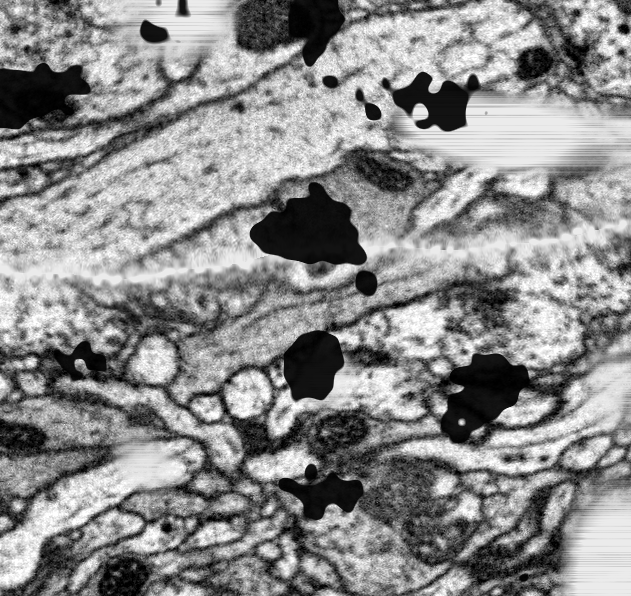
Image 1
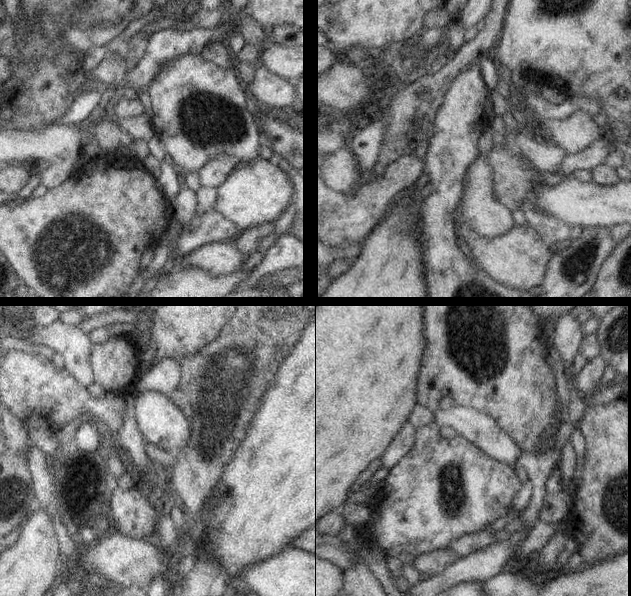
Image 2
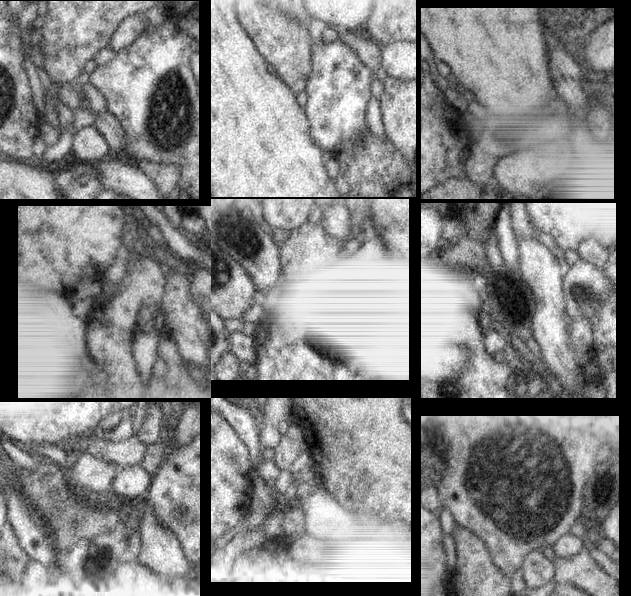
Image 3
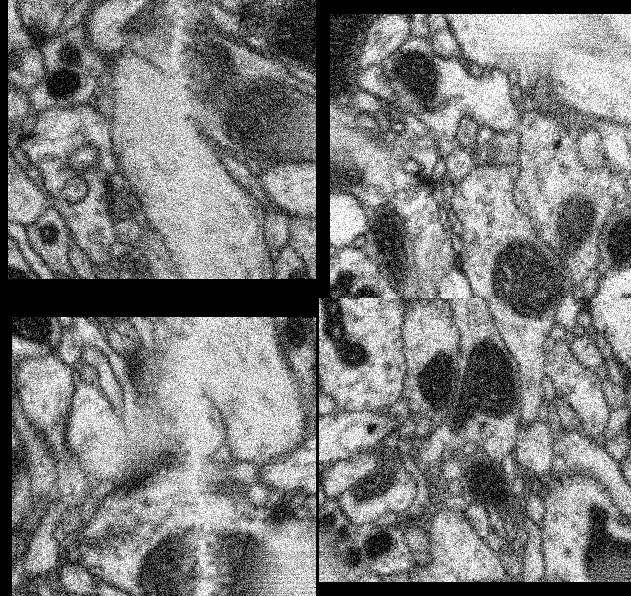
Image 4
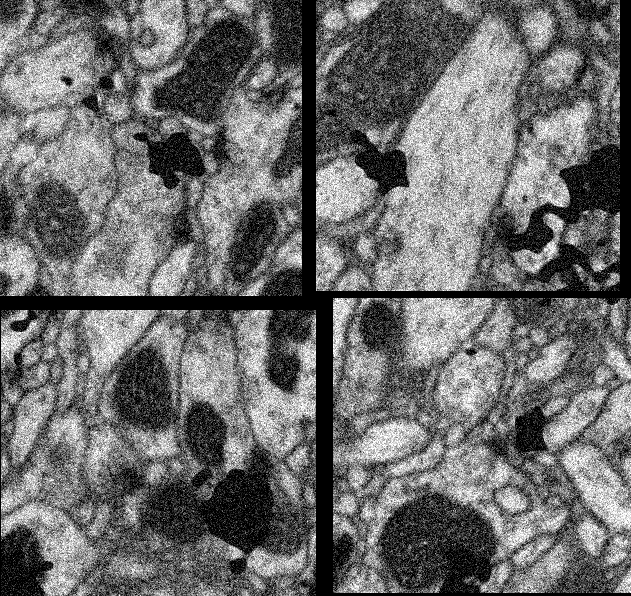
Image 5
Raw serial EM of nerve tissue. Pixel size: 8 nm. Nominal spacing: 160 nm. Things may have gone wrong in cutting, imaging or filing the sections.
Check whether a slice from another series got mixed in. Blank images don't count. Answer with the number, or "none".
1

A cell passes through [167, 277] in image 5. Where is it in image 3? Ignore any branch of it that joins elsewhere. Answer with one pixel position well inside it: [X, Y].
[405, 61]

